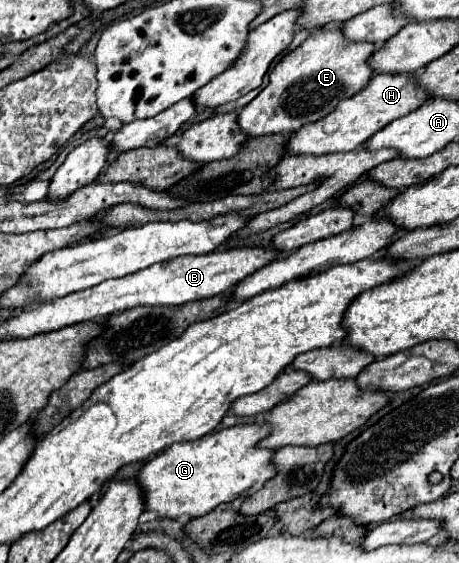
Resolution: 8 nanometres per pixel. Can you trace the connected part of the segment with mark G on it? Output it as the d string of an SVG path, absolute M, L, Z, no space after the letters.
M233 425L207 433L197 441L173 445L155 455L135 475L145 509L155 511L159 519L179 519L183 515L195 519L221 503L257 493L275 475L275 467L271 465L273 451L255 447L267 433L267 425Z

